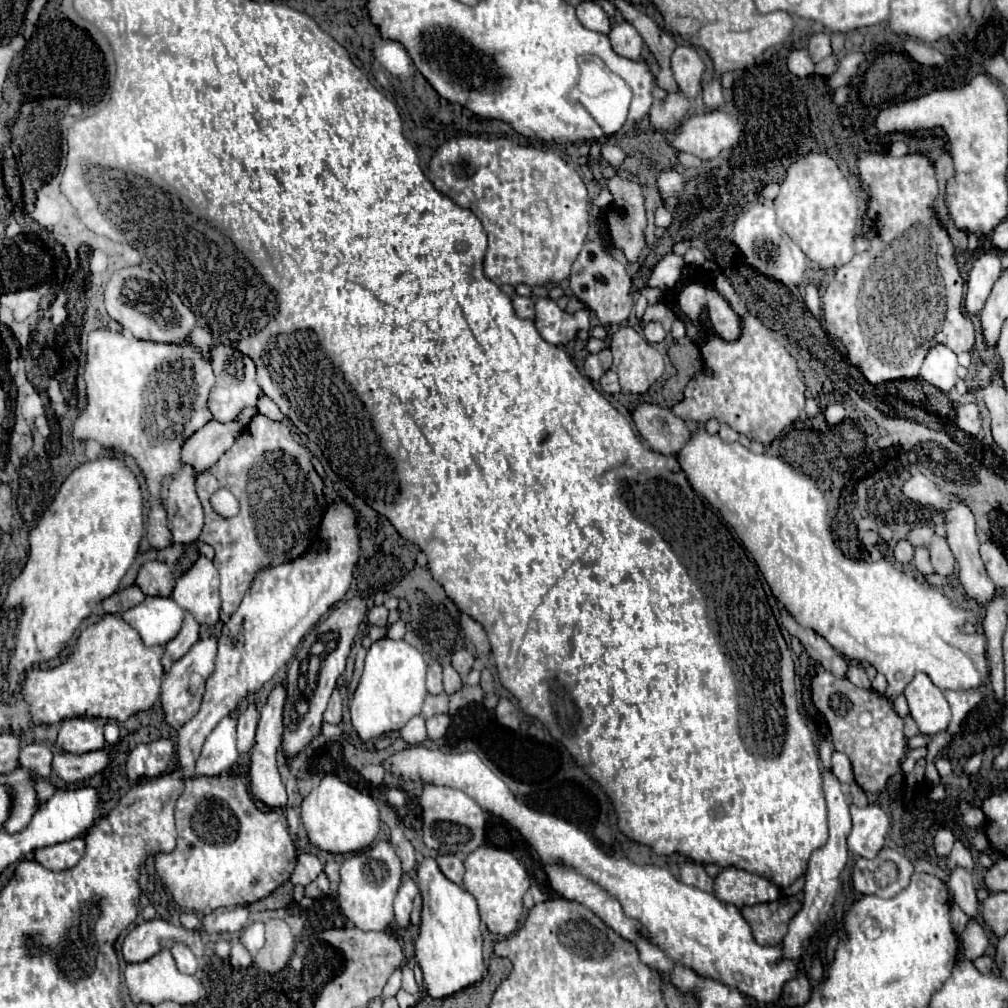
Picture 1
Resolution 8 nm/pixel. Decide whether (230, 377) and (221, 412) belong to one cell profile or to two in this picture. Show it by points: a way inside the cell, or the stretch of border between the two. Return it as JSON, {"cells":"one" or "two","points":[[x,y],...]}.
{"cells":"one","points":[[235,397]]}

